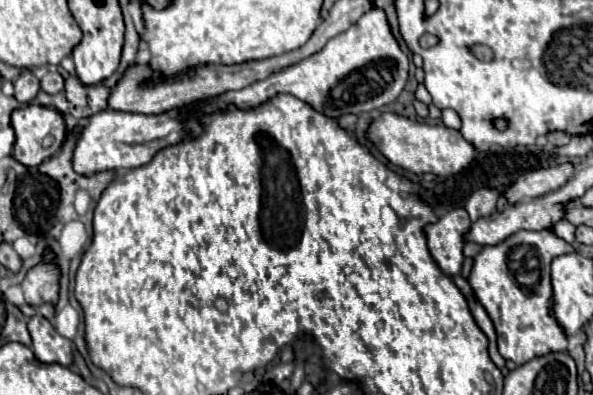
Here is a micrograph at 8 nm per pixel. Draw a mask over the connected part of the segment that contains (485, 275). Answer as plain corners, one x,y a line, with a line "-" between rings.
517,231
499,245
483,247
475,257
469,285
479,303
491,313
497,331
497,347
505,361
523,365
547,353
567,351
567,335
553,317
549,291
549,265
553,257
573,251
569,243
547,231

